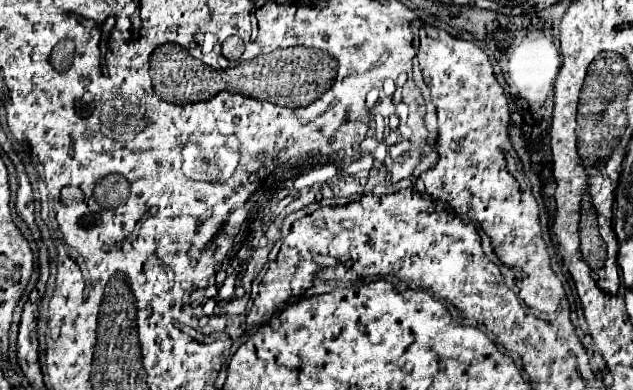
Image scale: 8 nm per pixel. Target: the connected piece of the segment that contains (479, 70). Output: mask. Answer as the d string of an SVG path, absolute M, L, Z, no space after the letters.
M432 27L432 57L422 55L420 69L438 115L438 139L431 148L440 155L438 163L419 176L426 193L444 201L454 213L468 215L490 237L500 263L522 273L516 275L516 281L520 297L528 307L554 313L564 297L564 289L550 269L546 243L538 229L538 203L532 191L522 191L506 171L504 153L512 151L508 139L510 113L486 53L472 41Z

